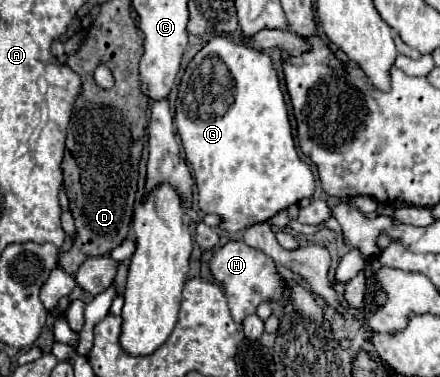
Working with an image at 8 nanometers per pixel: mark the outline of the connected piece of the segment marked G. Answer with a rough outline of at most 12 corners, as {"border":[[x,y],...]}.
{"border":[[214,36],[176,130],[204,214],[236,232],[316,182],[270,56]]}

